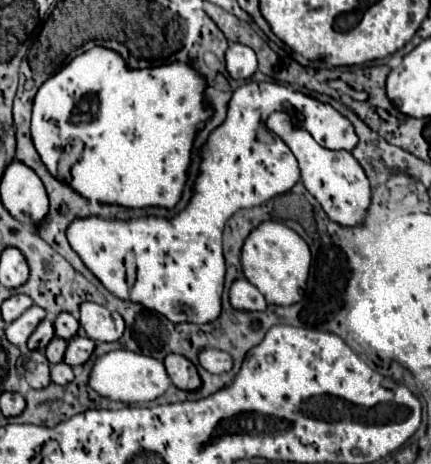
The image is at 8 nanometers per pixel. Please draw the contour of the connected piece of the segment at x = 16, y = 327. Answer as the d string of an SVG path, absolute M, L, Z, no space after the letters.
M32 305L28 311L24 311L18 319L14 319L10 325L6 325L6 339L16 345L18 349L22 349L22 353L26 353L26 341L28 337L34 333L34 329L38 327L38 323L44 319L46 311L42 307Z

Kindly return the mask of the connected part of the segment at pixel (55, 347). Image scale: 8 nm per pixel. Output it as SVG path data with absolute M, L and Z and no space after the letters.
M54 337L48 347L46 347L46 359L54 365L54 363L60 363L64 359L64 353L66 353L66 341L60 339L60 337Z

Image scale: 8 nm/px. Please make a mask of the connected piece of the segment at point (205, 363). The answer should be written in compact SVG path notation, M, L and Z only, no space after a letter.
M202 349L198 361L208 373L226 373L232 369L232 357L220 349Z

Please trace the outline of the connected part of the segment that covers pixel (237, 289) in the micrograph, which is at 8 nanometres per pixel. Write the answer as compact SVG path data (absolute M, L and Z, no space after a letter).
M236 279L232 283L230 303L234 309L242 309L242 311L264 311L266 309L266 299L246 279Z

